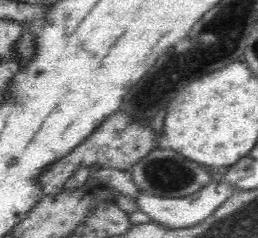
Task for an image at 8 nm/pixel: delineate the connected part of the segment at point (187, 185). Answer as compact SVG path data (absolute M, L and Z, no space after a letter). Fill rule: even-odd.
M166 145L157 147L139 158L131 168L134 183L147 194L167 198L183 198L200 191L211 182L211 172L203 166L185 160L181 154L167 150Z

